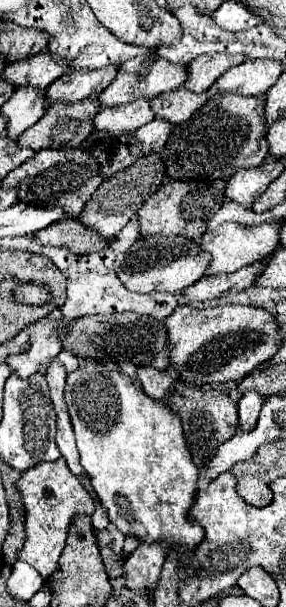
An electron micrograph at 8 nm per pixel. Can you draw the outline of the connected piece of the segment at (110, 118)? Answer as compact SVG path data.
M138 100L132 102L130 106L100 110L94 118L94 130L104 130L116 136L128 136L134 134L140 126L144 126L152 118L154 112L150 110L148 100Z

